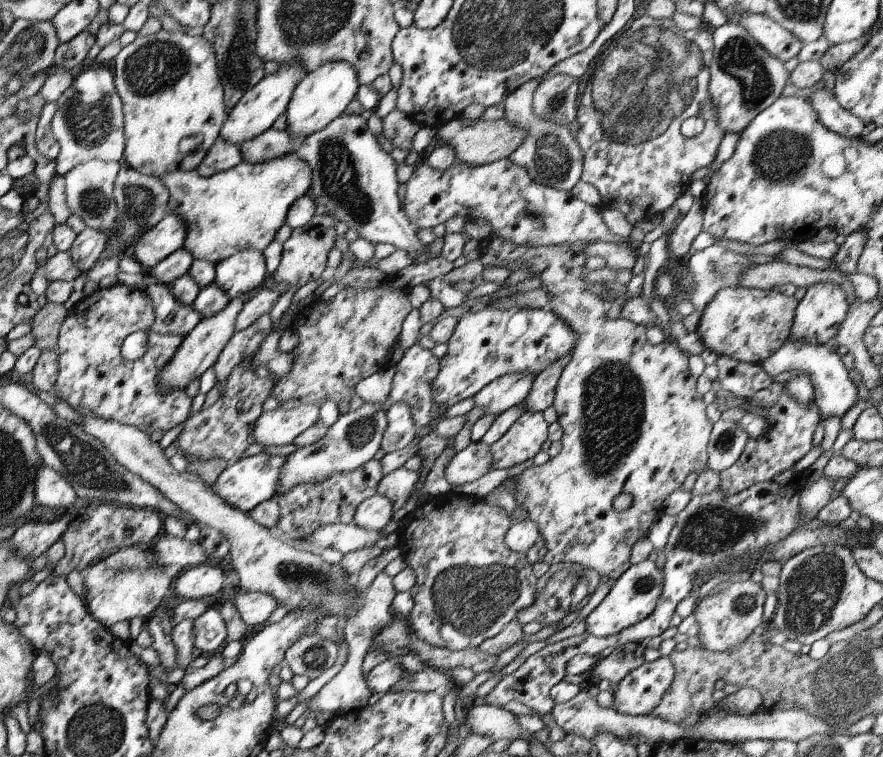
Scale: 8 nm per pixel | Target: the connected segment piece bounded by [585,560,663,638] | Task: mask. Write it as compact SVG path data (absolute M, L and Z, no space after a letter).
M643 560L639 564L629 566L617 580L611 582L609 594L589 612L589 616L585 618L585 632L595 638L609 638L621 634L625 628L651 616L661 596L661 590L663 590L663 572L657 568L655 562Z

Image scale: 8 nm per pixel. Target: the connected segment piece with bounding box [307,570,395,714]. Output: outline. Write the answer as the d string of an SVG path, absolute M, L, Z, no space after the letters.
M383 570L381 574L377 574L377 578L371 580L369 588L365 588L365 596L363 596L363 606L347 620L345 628L343 628L343 638L347 642L347 662L345 666L335 674L335 678L331 678L325 686L319 688L319 692L309 700L307 704L307 712L315 714L315 712L353 712L353 710L363 710L371 698L371 690L367 688L363 676L361 676L361 664L363 658L367 654L367 646L371 644L371 638L393 620L391 614L391 602L395 596L395 588L393 588L393 578L389 578Z

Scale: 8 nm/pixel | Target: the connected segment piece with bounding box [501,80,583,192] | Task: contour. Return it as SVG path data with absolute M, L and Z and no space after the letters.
M529 80L529 82L521 84L501 104L505 120L511 126L517 126L525 132L523 142L507 156L507 160L513 162L515 166L521 166L535 184L571 192L571 188L581 180L581 174L583 174L583 154L567 126L555 124L549 118L541 118L541 116L533 114L533 92L535 92L537 84L539 84L537 80Z

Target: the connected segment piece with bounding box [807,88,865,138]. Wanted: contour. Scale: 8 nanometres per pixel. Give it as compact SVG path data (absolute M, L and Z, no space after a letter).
M819 88L809 96L807 102L817 114L819 124L829 132L835 132L843 138L861 138L865 124L857 116L851 116L851 112L839 108L837 100L833 98L833 92Z

